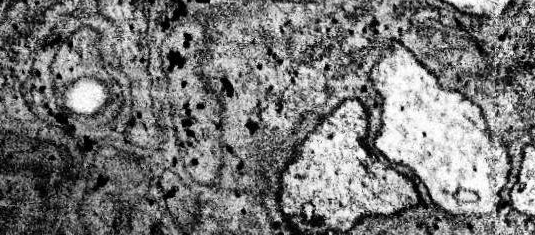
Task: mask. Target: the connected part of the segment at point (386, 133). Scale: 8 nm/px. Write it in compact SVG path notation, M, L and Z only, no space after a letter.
M398 41L390 45L382 61L372 69L370 79L376 91L384 97L382 129L374 141L376 149L384 153L388 161L410 167L414 175L426 185L432 201L442 211L454 217L456 215L482 217L482 215L496 213L500 207L500 193L508 181L510 157L508 157L504 139L490 133L488 123L482 115L482 109L458 91L444 91L436 83L438 79Z

